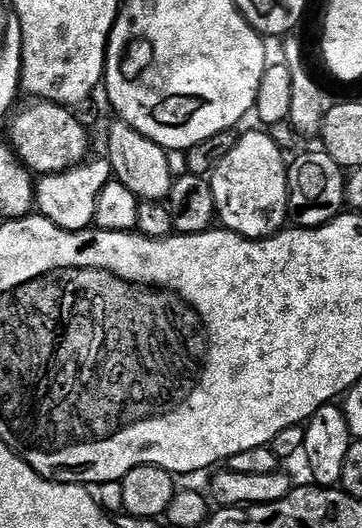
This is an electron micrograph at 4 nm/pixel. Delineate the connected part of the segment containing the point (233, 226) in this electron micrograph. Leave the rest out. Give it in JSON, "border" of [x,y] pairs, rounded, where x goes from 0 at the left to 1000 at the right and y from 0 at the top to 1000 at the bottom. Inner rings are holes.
{"border":[[[743,248],[680,250],[613,297],[591,318],[591,328],[575,333],[586,375],[591,377],[591,400],[599,415],[613,417],[610,430],[630,439],[646,439],[657,447],[680,447],[688,455],[732,455],[738,447],[760,439],[782,438],[796,417],[790,398],[790,375],[796,367],[796,303],[779,297],[779,280],[743,258]]]}

